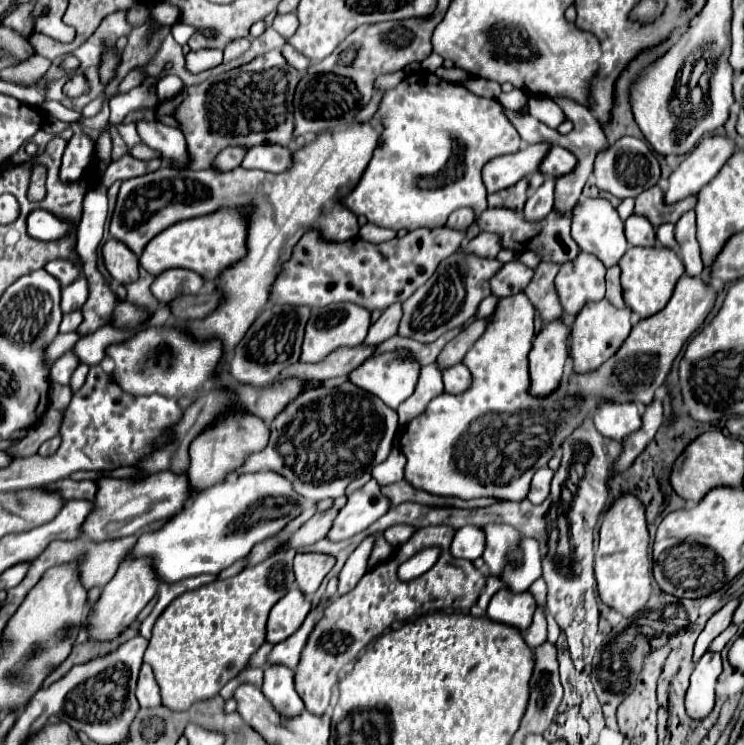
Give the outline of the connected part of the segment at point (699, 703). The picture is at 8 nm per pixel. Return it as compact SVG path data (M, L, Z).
M707 651L701 661L695 665L695 671L691 675L691 685L685 697L687 713L693 719L703 719L709 715L715 703L715 683L721 675L721 655Z

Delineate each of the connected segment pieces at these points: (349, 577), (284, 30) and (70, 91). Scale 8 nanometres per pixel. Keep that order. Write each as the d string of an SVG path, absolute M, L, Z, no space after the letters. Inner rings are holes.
M367 537L347 559L345 567L339 573L339 593L351 591L357 585L357 581L367 573L367 557L373 547L373 541L375 537Z
M295 13L277 15L275 21L273 21L273 29L275 29L277 33L281 33L285 39L289 39L289 37L295 35L297 25L299 25L299 21L297 21L297 15L295 15Z
M75 75L73 79L69 79L69 81L65 83L65 87L63 87L63 93L65 93L67 97L79 97L79 95L87 93L87 89L89 89L89 85L87 85L87 79L85 79L83 75Z

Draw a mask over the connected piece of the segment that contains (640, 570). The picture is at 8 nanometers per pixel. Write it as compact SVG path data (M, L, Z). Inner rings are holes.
M623 493L603 513L599 527L599 545L595 553L597 593L601 601L623 617L635 615L651 595L651 559L647 553L649 533L645 523L645 503L633 493Z

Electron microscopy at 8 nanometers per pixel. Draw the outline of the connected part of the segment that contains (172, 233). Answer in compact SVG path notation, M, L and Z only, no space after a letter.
M221 207L215 213L181 221L150 241L139 263L151 275L159 275L165 269L181 267L195 271L205 281L217 281L217 277L229 265L245 257L249 217L251 217L251 207Z

